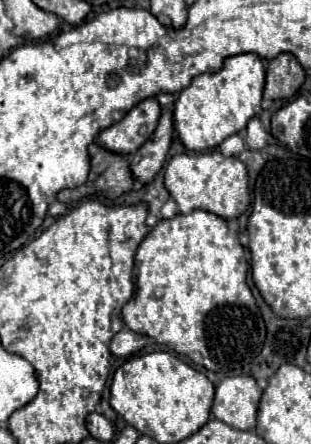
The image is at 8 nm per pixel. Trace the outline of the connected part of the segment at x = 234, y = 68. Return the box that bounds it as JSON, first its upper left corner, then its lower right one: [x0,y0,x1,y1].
[173,53,265,151]

